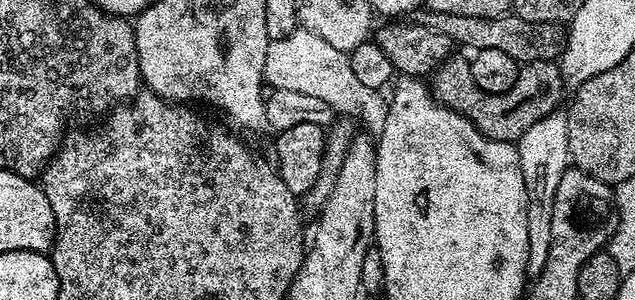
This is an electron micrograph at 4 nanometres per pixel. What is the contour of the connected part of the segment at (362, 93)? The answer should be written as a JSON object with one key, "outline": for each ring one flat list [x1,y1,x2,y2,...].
{"outline":[[297,28,290,36,268,43,264,80,272,90,318,96,318,100,326,100,326,104,330,104,336,112,357,110,361,120,364,121,363,129,373,139,380,138,382,128,386,128,389,99,383,98,384,94,380,90,366,88,354,76,348,57,347,53,334,48,328,41,322,40,322,37]]}

